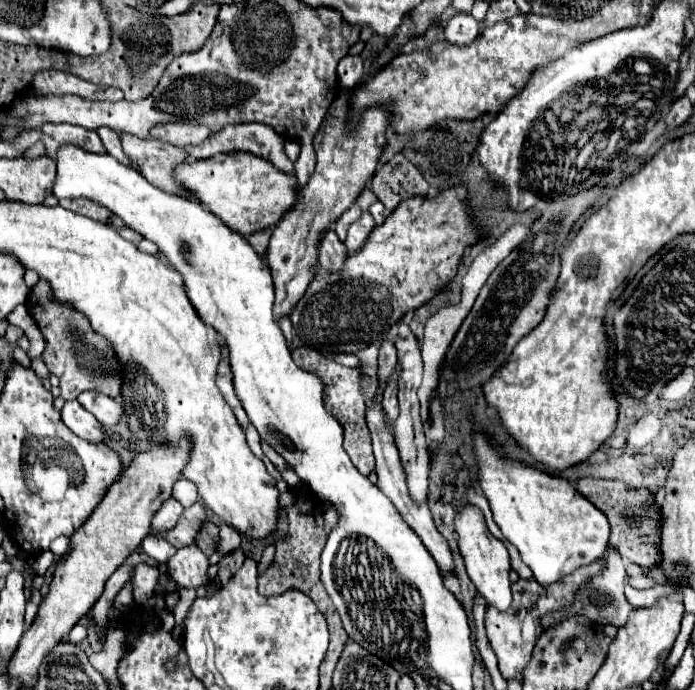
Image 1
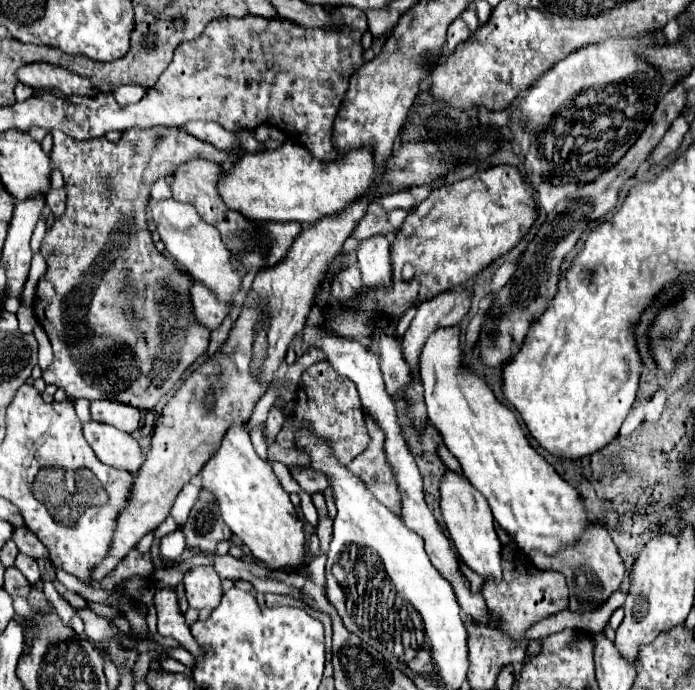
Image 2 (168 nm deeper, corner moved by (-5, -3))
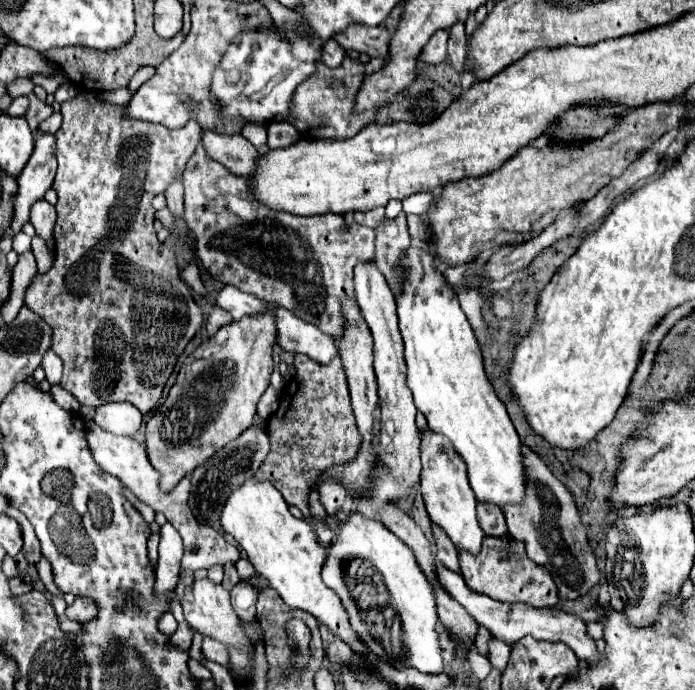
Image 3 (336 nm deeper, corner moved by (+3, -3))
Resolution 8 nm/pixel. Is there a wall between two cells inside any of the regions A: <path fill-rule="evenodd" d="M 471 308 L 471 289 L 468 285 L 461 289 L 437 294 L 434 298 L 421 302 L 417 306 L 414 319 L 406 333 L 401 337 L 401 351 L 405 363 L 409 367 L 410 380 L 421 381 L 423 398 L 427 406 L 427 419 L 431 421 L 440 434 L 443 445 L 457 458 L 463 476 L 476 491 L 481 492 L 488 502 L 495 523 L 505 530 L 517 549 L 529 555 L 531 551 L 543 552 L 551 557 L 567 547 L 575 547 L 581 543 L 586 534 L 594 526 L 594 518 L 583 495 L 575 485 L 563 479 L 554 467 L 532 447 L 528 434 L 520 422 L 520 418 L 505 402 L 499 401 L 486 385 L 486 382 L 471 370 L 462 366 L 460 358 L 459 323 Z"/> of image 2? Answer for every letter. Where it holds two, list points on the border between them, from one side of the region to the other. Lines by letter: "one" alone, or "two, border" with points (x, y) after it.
A: two, border (458, 325), (454, 324), (439, 328), (427, 338), (419, 355), (419, 378)

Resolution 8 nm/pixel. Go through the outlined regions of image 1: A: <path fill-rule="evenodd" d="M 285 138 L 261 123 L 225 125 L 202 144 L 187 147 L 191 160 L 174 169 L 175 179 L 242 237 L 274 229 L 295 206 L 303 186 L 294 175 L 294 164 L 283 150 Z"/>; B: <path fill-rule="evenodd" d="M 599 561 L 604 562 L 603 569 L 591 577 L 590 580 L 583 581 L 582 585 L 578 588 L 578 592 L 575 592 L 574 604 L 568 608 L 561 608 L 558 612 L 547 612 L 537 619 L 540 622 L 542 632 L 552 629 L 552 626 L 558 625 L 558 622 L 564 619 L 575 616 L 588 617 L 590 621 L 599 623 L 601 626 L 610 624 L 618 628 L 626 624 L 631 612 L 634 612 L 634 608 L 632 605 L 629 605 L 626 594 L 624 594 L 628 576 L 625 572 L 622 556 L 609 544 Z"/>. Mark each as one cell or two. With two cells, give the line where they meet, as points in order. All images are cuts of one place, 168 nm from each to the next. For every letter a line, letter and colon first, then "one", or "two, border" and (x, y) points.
A: two, border (191, 159), (207, 158), (220, 153), (242, 150), (267, 158), (280, 170), (293, 174)
B: one

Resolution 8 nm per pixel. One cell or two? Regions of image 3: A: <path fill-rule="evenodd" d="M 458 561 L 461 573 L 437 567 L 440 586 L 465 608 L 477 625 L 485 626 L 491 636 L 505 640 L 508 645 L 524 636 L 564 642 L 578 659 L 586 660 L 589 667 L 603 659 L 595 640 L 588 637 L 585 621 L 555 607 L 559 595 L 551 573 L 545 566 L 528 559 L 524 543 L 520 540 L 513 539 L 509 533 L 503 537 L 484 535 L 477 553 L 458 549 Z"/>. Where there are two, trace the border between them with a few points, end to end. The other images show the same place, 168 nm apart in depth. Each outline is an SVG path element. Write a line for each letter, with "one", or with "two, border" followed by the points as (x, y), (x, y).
A: two, border (461, 573), (463, 580), (470, 587), (493, 599), (554, 607)

